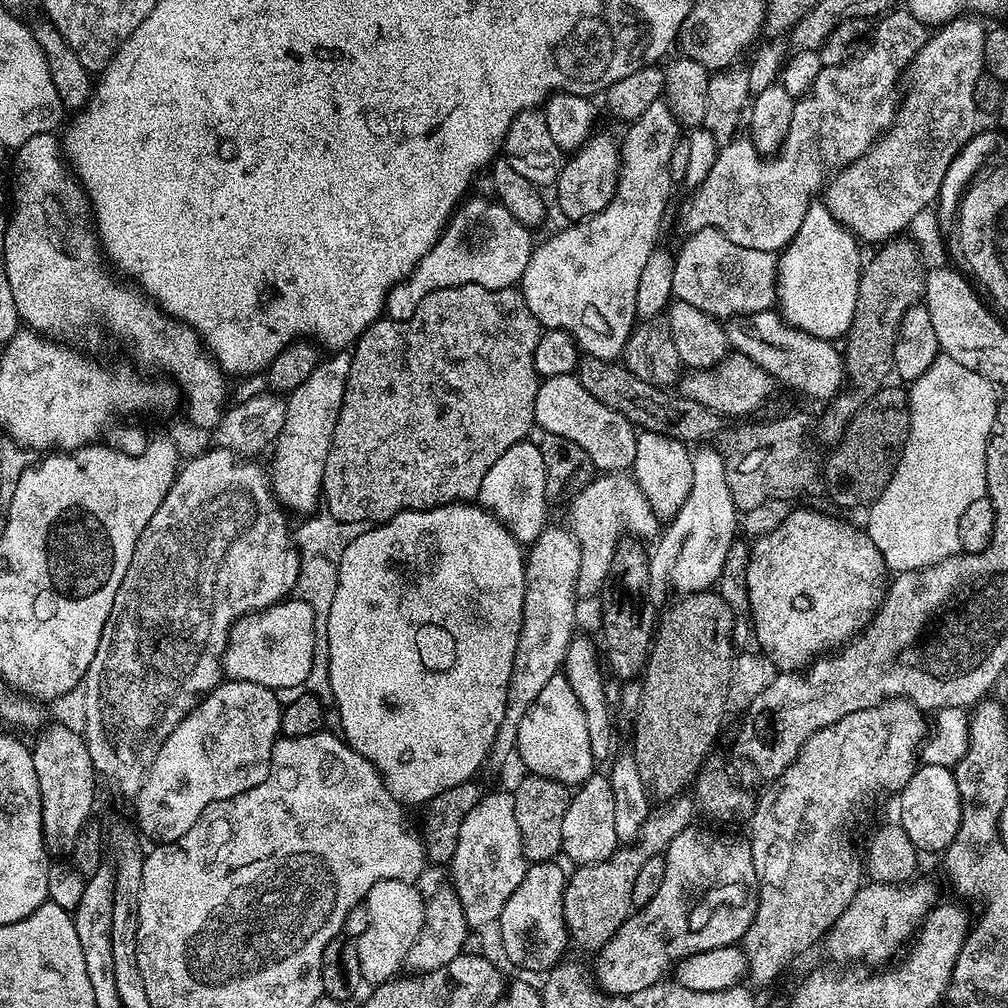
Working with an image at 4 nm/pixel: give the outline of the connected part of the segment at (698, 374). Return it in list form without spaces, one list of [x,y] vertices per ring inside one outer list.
[[[733,351],[725,356],[720,363],[712,368],[688,370],[679,377],[678,392],[686,399],[701,403],[721,417],[744,416],[747,412],[756,412],[772,396],[774,379],[762,366],[750,362],[741,352]]]

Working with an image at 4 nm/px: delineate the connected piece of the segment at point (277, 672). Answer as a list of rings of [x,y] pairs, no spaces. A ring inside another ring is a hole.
[[[288,598],[270,608],[241,616],[232,627],[224,651],[223,675],[273,690],[307,685],[314,662],[314,617],[314,610],[302,598]]]

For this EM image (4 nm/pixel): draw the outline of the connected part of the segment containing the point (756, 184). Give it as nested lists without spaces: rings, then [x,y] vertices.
[[[893,10],[879,17],[877,24],[880,25],[877,28],[875,25],[863,51],[844,64],[823,68],[811,93],[796,100],[794,118],[790,118],[790,130],[779,152],[769,158],[757,152],[748,138],[733,138],[719,149],[710,174],[706,175],[701,185],[691,189],[692,197],[680,208],[680,220],[688,227],[689,233],[716,228],[738,246],[774,253],[779,253],[796,237],[806,210],[813,204],[814,198],[823,193],[833,175],[865,156],[892,127],[898,111],[897,105],[892,105],[896,79],[905,75],[908,65],[930,37],[926,25],[907,10]]]

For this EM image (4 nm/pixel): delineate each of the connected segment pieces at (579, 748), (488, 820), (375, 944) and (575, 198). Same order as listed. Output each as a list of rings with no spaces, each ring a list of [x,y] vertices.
[[[564,674],[550,678],[550,682],[546,682],[545,688],[538,693],[538,698],[534,698],[530,710],[526,710],[518,726],[516,752],[533,776],[545,776],[563,784],[579,786],[593,775],[594,761],[586,716]]]
[[[511,791],[485,793],[479,804],[463,819],[450,865],[450,884],[462,902],[463,913],[471,929],[484,928],[499,921],[507,899],[525,877],[527,865]]]
[[[387,880],[378,882],[368,891],[366,907],[370,926],[366,928],[366,934],[355,941],[355,946],[358,963],[362,965],[362,974],[369,985],[384,984],[405,967],[406,954],[410,954],[410,946],[414,946],[424,925],[426,896],[416,887],[415,883],[407,880]]]
[[[597,131],[588,137],[581,148],[565,159],[554,185],[556,204],[560,212],[572,222],[587,220],[598,214],[616,197],[616,183],[620,177],[620,144],[608,132]]]

